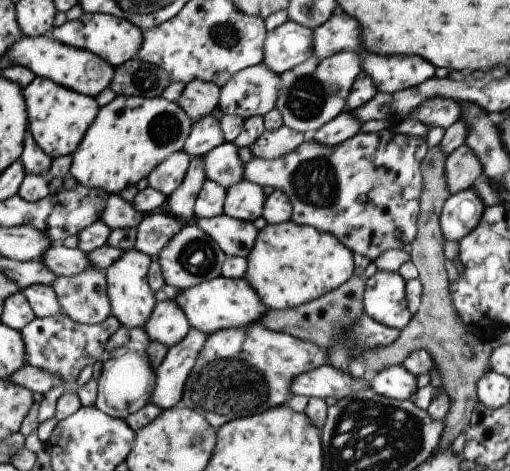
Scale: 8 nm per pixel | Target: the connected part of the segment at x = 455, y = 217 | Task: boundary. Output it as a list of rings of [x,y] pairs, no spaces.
[[[472,186],[449,194],[439,213],[439,226],[445,241],[459,242],[470,233],[478,225],[485,207]]]

